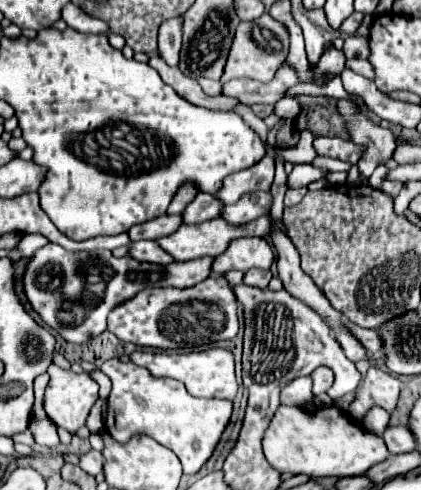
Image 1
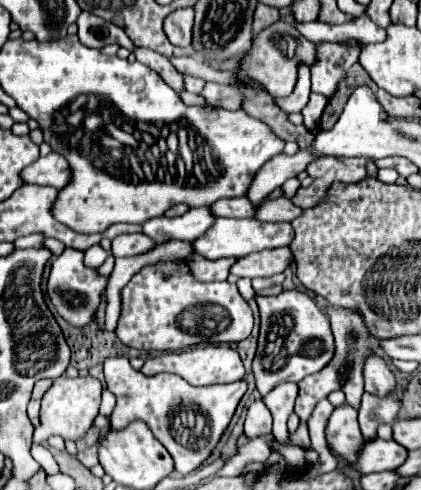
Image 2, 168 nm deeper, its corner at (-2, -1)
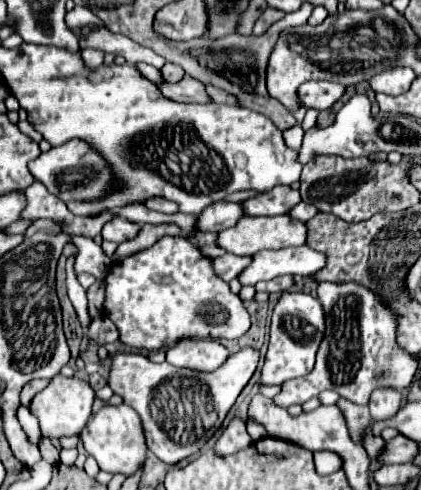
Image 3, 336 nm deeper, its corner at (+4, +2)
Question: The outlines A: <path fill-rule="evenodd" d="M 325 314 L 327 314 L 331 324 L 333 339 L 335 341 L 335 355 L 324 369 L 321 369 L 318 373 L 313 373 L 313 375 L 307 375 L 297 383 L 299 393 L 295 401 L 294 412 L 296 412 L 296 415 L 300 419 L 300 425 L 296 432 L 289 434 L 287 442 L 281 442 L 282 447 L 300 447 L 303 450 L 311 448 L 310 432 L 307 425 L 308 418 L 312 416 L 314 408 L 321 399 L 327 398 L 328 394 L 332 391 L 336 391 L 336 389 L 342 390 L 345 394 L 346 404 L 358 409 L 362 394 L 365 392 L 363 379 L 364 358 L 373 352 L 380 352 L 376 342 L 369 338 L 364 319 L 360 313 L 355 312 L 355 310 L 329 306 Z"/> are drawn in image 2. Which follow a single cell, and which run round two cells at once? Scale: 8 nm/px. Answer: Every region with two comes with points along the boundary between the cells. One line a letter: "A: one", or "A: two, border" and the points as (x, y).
A: one

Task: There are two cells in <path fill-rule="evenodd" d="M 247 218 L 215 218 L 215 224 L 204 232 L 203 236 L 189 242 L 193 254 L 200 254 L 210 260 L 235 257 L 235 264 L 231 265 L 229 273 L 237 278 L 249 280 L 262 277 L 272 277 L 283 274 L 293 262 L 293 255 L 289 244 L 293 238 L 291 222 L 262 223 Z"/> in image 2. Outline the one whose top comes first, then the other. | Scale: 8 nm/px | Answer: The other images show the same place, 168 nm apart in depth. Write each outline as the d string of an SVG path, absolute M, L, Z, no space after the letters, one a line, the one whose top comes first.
M215 218L215 224L204 232L203 236L189 242L193 254L200 254L210 260L223 259L227 257L245 257L263 249L277 249L289 246L293 238L291 222L262 223L247 218Z
M289 246L263 249L263 251L257 251L245 257L236 258L229 273L236 275L237 278L249 280L272 277L283 274L286 268L292 264L293 259Z

